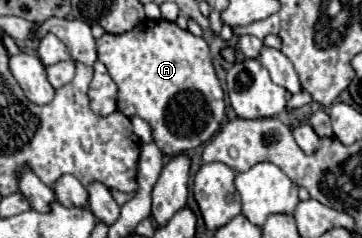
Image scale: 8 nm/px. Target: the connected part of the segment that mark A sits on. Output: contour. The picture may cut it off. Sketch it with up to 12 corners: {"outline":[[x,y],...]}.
{"outline":[[144,20],[96,40],[118,110],[164,154],[210,140],[224,92],[204,38]]}

